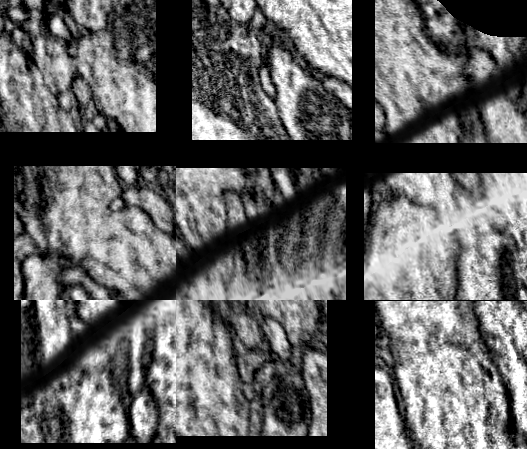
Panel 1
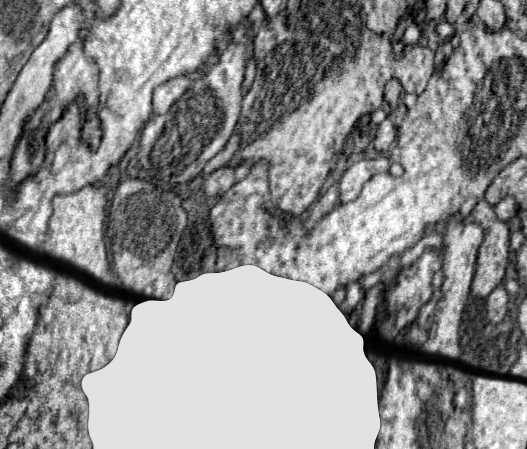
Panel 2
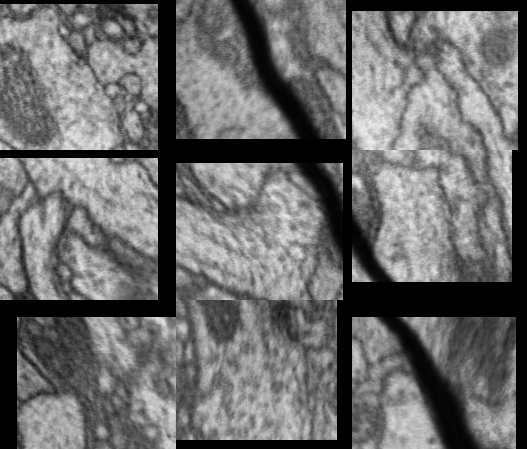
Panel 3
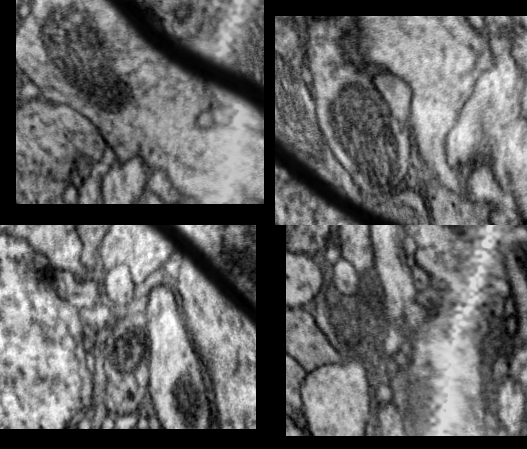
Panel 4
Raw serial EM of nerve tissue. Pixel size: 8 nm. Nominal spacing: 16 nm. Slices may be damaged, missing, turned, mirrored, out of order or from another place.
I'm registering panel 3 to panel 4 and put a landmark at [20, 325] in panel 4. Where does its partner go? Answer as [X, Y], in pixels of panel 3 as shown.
[253, 374]

